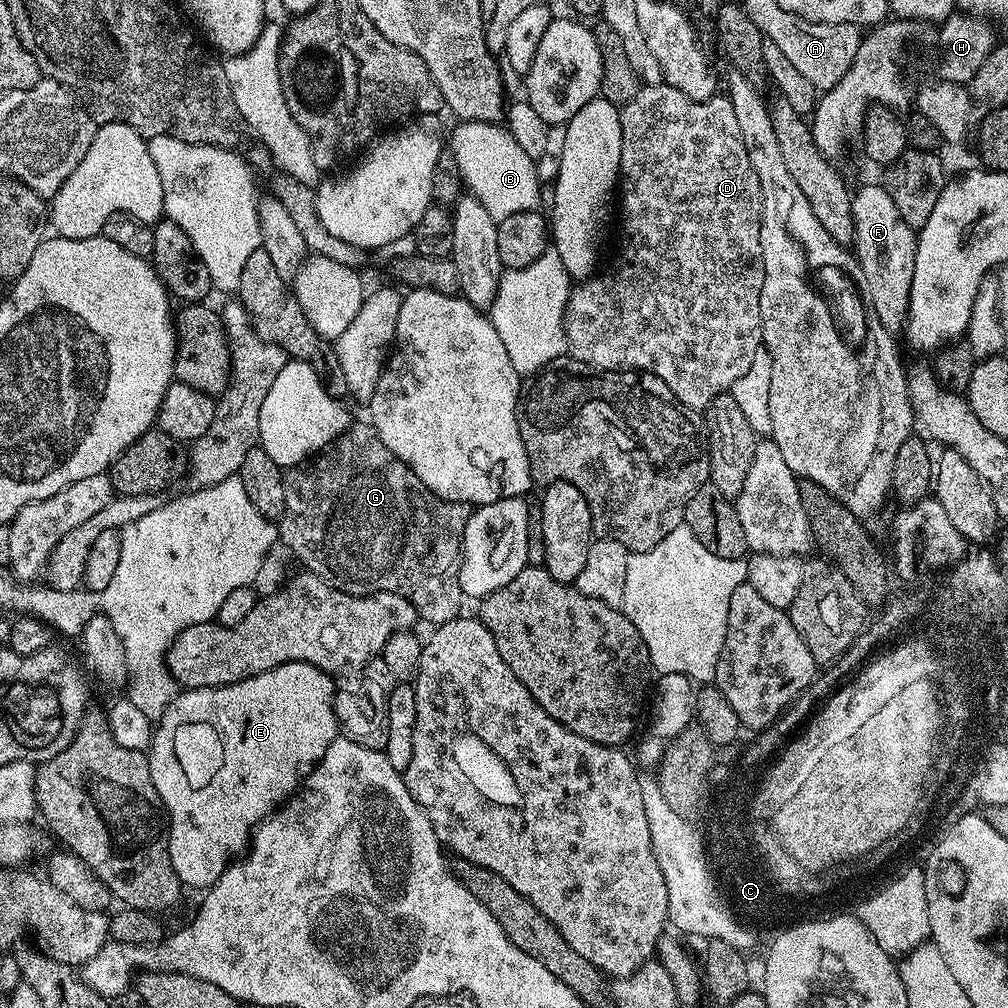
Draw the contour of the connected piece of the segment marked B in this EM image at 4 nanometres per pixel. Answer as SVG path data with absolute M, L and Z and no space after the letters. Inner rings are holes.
M461 121L450 132L452 148L465 187L482 202L496 221L511 214L535 211L542 192L535 159L514 144L511 134L499 123L491 121Z

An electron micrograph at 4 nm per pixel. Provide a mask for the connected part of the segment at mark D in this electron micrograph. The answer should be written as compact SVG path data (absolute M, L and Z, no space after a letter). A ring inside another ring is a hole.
M663 82L644 84L638 90L638 94L634 94L634 98L630 98L630 102L620 108L620 121L622 122L622 158L620 159L620 183L618 185L618 216L620 212L620 228L624 231L620 236L620 257L617 258L612 272L606 273L605 276L600 276L601 274L593 275L591 278L577 283L569 291L568 305L564 311L564 333L568 339L570 355L573 360L581 360L583 364L589 364L593 370L635 370L637 372L646 372L649 376L659 381L668 391L673 392L687 408L704 410L712 403L714 397L725 395L731 389L732 384L738 382L738 378L742 378L742 374L746 374L746 370L750 370L750 362L754 362L754 354L758 354L758 350L762 347L764 327L762 326L762 314L760 313L760 299L762 298L764 267L762 266L760 223L762 222L763 212L758 175L754 174L754 169L750 166L750 160L747 158L746 148L742 142L742 134L739 133L737 119L734 116L734 108L727 95L717 94L711 96L708 100L691 100L690 98L686 98L686 94L682 94L682 90L678 90L669 84Z

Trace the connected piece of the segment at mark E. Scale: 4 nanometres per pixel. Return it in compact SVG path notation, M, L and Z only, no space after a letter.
M286 662L274 666L257 676L239 680L217 688L190 688L181 691L172 705L160 715L152 733L152 746L147 749L150 778L154 778L154 786L162 798L164 808L168 812L168 849L170 862L178 874L181 885L207 890L218 882L218 878L226 871L234 858L249 847L252 833L256 827L272 815L293 792L303 785L304 780L316 769L316 763L326 754L330 742L338 735L338 695L336 696L337 681L326 675L318 666L310 666L306 662Z

